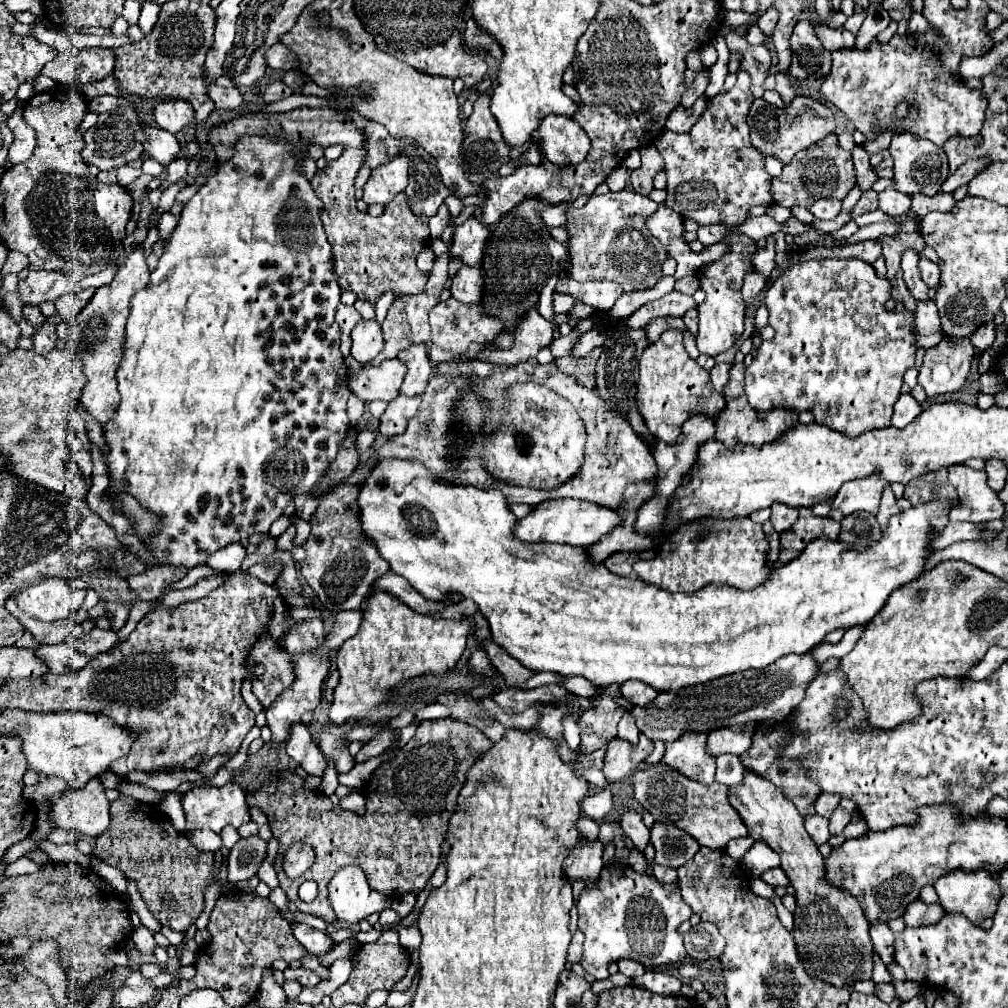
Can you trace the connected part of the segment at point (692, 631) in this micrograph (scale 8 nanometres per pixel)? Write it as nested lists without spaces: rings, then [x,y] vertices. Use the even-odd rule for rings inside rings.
[[[384,458],[384,460],[378,460],[376,462],[376,466],[370,470],[370,476],[368,478],[364,478],[364,482],[362,482],[362,486],[360,486],[360,492],[358,492],[358,510],[360,510],[360,524],[362,524],[362,534],[366,534],[366,538],[368,540],[372,540],[374,544],[376,544],[376,548],[378,548],[378,552],[380,552],[380,556],[390,564],[390,570],[394,572],[394,574],[398,574],[398,576],[402,576],[402,578],[406,578],[408,582],[410,582],[410,586],[418,592],[418,594],[422,594],[424,598],[428,598],[428,600],[444,600],[446,598],[446,594],[448,592],[460,592],[460,594],[464,594],[464,598],[470,598],[470,600],[474,600],[476,604],[478,604],[478,610],[482,612],[482,616],[488,620],[488,624],[490,624],[490,632],[492,632],[492,640],[500,646],[500,648],[504,648],[512,658],[516,658],[522,666],[526,666],[526,668],[530,668],[530,670],[538,670],[538,672],[556,672],[556,674],[560,674],[560,676],[584,676],[586,680],[590,680],[592,684],[596,684],[596,686],[610,686],[610,684],[622,684],[622,682],[626,682],[626,680],[640,680],[640,682],[648,682],[648,686],[654,686],[654,690],[658,690],[658,692],[676,692],[676,690],[680,690],[682,686],[694,686],[694,684],[702,684],[702,682],[708,682],[708,680],[714,680],[714,678],[722,678],[722,676],[726,676],[726,674],[734,674],[734,672],[744,672],[744,670],[748,670],[748,668],[764,668],[764,666],[768,666],[768,664],[772,664],[772,662],[776,662],[778,658],[782,658],[782,656],[786,656],[786,654],[806,654],[806,652],[810,652],[814,646],[818,646],[822,640],[824,640],[824,636],[828,634],[828,632],[832,632],[832,630],[836,630],[836,628],[844,628],[844,630],[848,630],[850,626],[856,626],[856,624],[864,624],[864,622],[870,622],[870,618],[874,618],[874,614],[878,614],[878,610],[882,610],[882,606],[886,604],[886,600],[888,600],[888,596],[896,590],[896,588],[900,588],[900,586],[904,586],[904,584],[908,584],[908,582],[912,582],[912,580],[916,580],[918,576],[920,576],[920,568],[924,568],[924,564],[926,564],[926,558],[932,554],[930,550],[928,550],[928,544],[932,542],[932,528],[930,528],[930,518],[934,518],[940,510],[944,508],[944,504],[942,502],[928,502],[928,504],[924,504],[924,506],[912,506],[910,510],[906,510],[906,512],[902,512],[902,514],[898,514],[898,518],[894,516],[892,520],[890,520],[890,524],[888,524],[888,530],[882,534],[882,540],[874,546],[874,548],[868,548],[868,550],[864,550],[864,552],[858,552],[858,550],[852,550],[852,548],[846,548],[844,546],[844,542],[840,542],[840,540],[828,540],[828,538],[818,538],[818,540],[814,540],[814,542],[810,542],[810,546],[806,546],[806,550],[798,556],[798,558],[794,558],[792,562],[788,562],[786,566],[774,566],[772,568],[772,572],[770,572],[770,578],[766,578],[766,582],[762,582],[760,586],[756,586],[754,590],[748,590],[748,592],[744,592],[744,590],[738,590],[738,588],[730,588],[730,586],[714,586],[714,584],[710,584],[710,586],[706,586],[706,588],[702,588],[702,590],[698,590],[698,592],[694,592],[694,594],[672,594],[672,592],[666,592],[666,590],[662,590],[660,586],[654,586],[654,584],[646,584],[644,580],[640,580],[640,578],[636,578],[636,580],[632,580],[632,578],[622,578],[622,576],[616,576],[616,574],[612,574],[604,564],[598,564],[598,566],[592,566],[590,564],[590,560],[586,558],[586,552],[584,552],[584,548],[580,548],[580,546],[554,546],[554,544],[548,544],[548,542],[540,542],[540,544],[528,544],[528,542],[522,542],[522,540],[518,540],[514,534],[512,534],[512,528],[514,528],[514,524],[516,524],[516,516],[510,512],[510,508],[508,508],[508,504],[506,504],[506,498],[504,498],[504,494],[498,490],[498,488],[490,488],[490,490],[480,490],[480,488],[474,488],[474,486],[450,486],[450,484],[444,484],[444,482],[440,482],[436,476],[432,476],[430,474],[430,470],[426,470],[424,466],[422,466],[422,462],[418,462],[418,460],[398,460],[398,458],[394,458],[394,460],[388,460],[388,458]]]

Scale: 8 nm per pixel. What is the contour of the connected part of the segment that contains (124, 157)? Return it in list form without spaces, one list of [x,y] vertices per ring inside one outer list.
[[[118,108],[112,112],[104,112],[98,116],[98,124],[86,132],[86,146],[82,150],[82,158],[86,164],[94,164],[100,170],[112,170],[126,166],[142,154],[142,142],[146,134],[140,128],[140,114],[134,108]]]

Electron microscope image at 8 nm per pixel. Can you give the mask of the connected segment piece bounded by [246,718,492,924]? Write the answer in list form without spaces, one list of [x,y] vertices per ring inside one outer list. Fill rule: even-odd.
[[[454,718],[424,720],[418,726],[416,736],[398,752],[398,756],[376,768],[366,782],[366,812],[362,816],[334,806],[320,790],[304,788],[304,780],[290,770],[280,772],[278,780],[248,794],[248,806],[260,808],[268,816],[272,834],[278,840],[274,870],[288,900],[304,914],[318,916],[326,924],[336,922],[336,914],[328,902],[328,882],[334,872],[352,864],[352,858],[358,860],[372,890],[390,898],[410,892],[418,894],[440,862],[440,844],[448,832],[450,814],[454,814],[454,806],[458,806],[456,798],[466,782],[466,770],[472,766],[474,758],[490,750],[490,746],[492,740],[466,722]],[[292,842],[306,842],[316,852],[316,862],[302,878],[294,880],[286,878],[280,860],[280,854],[284,854]],[[302,880],[314,880],[318,884],[318,896],[310,904],[298,898]]]

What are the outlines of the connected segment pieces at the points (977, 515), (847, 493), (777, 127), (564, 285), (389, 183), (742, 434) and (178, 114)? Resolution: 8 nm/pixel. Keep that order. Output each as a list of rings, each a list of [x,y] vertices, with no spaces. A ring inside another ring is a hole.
[[[950,466],[948,480],[958,492],[958,504],[950,510],[952,522],[988,522],[1004,518],[1004,504],[986,484],[986,474],[968,466]]]
[[[878,470],[874,474],[870,474],[870,478],[860,478],[860,480],[846,482],[840,488],[840,492],[836,494],[832,510],[842,510],[844,516],[854,514],[858,510],[878,514],[882,490],[886,486],[890,486],[890,484],[878,474]]]
[[[796,96],[786,110],[778,110],[766,102],[754,100],[752,110],[748,114],[748,126],[750,126],[750,140],[754,144],[754,148],[758,148],[758,152],[762,152],[762,156],[774,156],[778,158],[782,164],[788,164],[792,160],[792,156],[798,150],[808,148],[810,144],[818,142],[820,138],[832,134],[832,112],[826,110],[826,106],[814,98],[806,98],[806,96]]]
[[[560,276],[560,282],[556,286],[556,292],[562,294],[570,294],[572,298],[592,306],[594,310],[610,310],[614,306],[614,302],[620,298],[622,294],[622,286],[616,282],[576,282],[570,276]]]
[[[398,156],[394,162],[388,162],[376,168],[368,182],[364,184],[364,202],[366,204],[386,204],[400,192],[404,192],[408,182],[408,158]]]
[[[736,362],[730,368],[730,380],[724,386],[726,408],[716,418],[716,438],[722,440],[726,446],[736,446],[736,444],[762,446],[766,442],[776,440],[786,428],[790,428],[790,426],[794,426],[798,422],[798,414],[794,410],[786,410],[786,406],[778,406],[778,410],[770,410],[770,414],[766,414],[766,418],[758,418],[758,412],[746,400],[746,392],[744,392],[744,368],[746,366],[742,362]]]
[[[178,98],[172,100],[164,100],[162,104],[156,106],[154,112],[154,120],[160,128],[168,130],[170,134],[178,134],[184,132],[184,142],[180,144],[180,152],[176,154],[176,158],[184,158],[184,160],[192,160],[198,154],[198,142],[196,142],[196,126],[194,126],[194,108],[192,104],[186,104]]]

